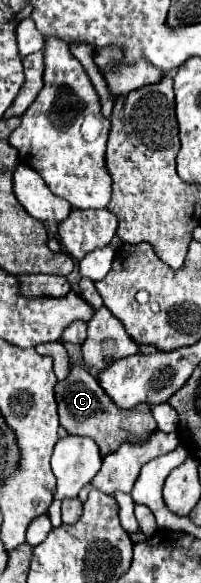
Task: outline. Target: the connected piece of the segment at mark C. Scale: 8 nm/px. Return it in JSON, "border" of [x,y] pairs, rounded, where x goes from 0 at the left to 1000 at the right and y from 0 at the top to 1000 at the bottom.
{"border":[[[368,630],[318,654],[279,657],[279,691],[299,729],[348,746],[418,746],[468,753],[507,784],[567,777],[607,760],[716,760],[786,736],[746,691],[687,691],[657,702],[597,702],[488,660],[488,650],[398,630]]]}

